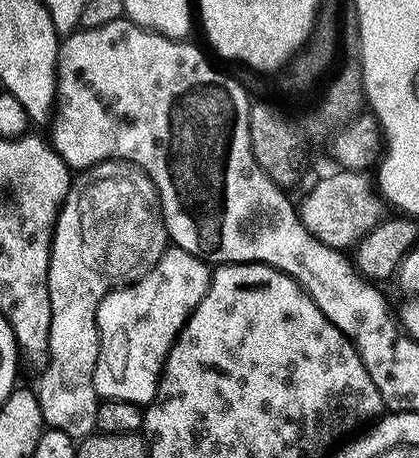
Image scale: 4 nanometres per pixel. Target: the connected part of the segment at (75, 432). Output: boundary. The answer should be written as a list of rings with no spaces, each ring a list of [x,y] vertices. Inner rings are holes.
[[[105,160],[99,164],[93,164],[90,168],[83,168],[70,181],[70,189],[62,203],[64,214],[58,214],[54,223],[54,237],[50,240],[50,261],[48,262],[48,302],[52,310],[52,326],[50,327],[50,361],[48,366],[37,377],[38,385],[36,391],[40,400],[40,410],[42,411],[42,423],[47,429],[58,429],[69,434],[73,438],[81,438],[89,436],[96,428],[96,410],[100,403],[100,397],[96,386],[94,385],[94,371],[96,370],[96,362],[98,361],[98,307],[104,297],[116,288],[124,288],[128,284],[134,284],[138,281],[139,276],[148,274],[152,270],[152,266],[156,266],[156,262],[160,262],[160,258],[165,254],[168,247],[168,237],[166,235],[166,223],[162,217],[162,205],[158,202],[158,191],[152,182],[152,178],[148,178],[148,174],[144,169],[137,168],[136,165],[128,160]],[[66,212],[88,212],[82,214],[80,220],[80,236],[78,236],[78,252],[74,246],[74,252],[70,252],[64,246],[64,228],[66,230],[76,230],[76,222],[74,222],[74,214],[66,216]]]

